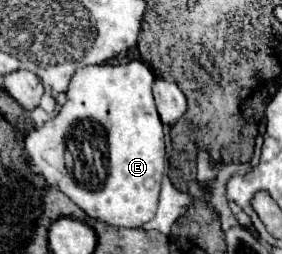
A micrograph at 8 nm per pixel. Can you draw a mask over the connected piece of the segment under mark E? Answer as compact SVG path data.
M130 61L126 65L94 65L94 67L82 67L82 71L78 71L70 83L70 89L66 91L66 103L62 105L60 113L46 121L44 125L32 129L30 133L24 135L24 153L26 159L30 163L30 169L44 177L44 181L50 187L60 189L64 195L68 195L82 211L86 211L88 217L92 219L100 219L108 225L114 227L140 227L146 221L150 221L156 213L156 205L158 205L158 193L160 193L160 181L162 181L162 173L164 173L164 133L162 133L162 123L154 105L154 97L152 97L152 83L154 83L154 73L150 71L148 65L144 65L142 61Z

